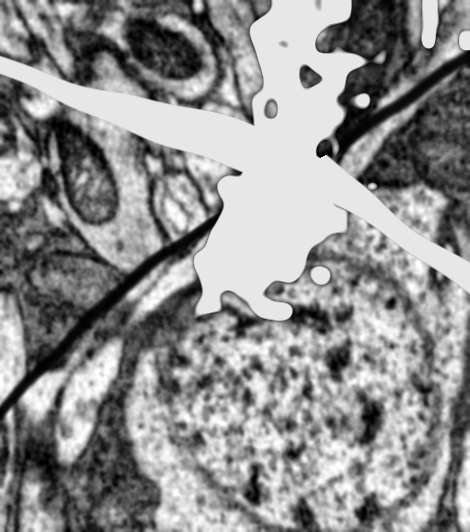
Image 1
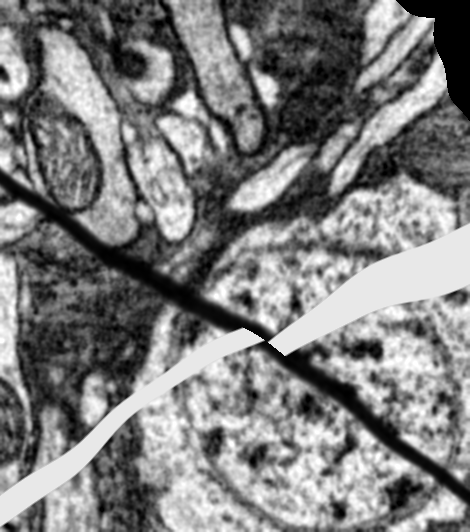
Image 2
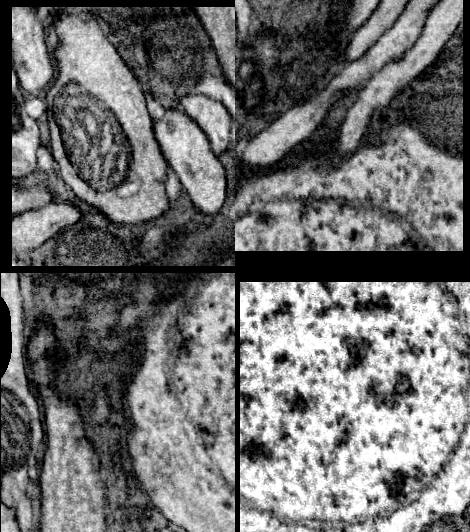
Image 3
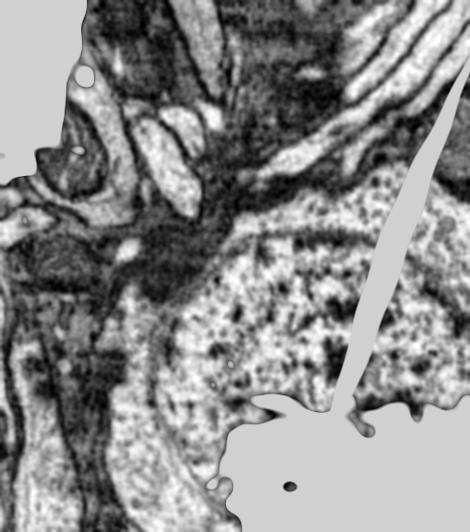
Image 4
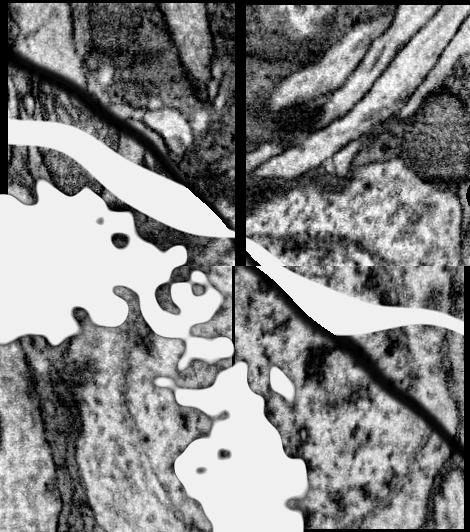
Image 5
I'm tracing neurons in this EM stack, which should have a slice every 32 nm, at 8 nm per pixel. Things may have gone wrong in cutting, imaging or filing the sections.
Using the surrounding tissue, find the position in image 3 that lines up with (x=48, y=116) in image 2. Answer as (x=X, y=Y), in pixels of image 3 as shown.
(x=74, y=105)

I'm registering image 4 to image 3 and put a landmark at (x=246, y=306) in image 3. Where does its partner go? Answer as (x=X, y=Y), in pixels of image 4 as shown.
(x=232, y=312)

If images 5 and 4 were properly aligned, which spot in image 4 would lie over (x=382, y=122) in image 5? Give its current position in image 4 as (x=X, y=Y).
(x=393, y=113)

